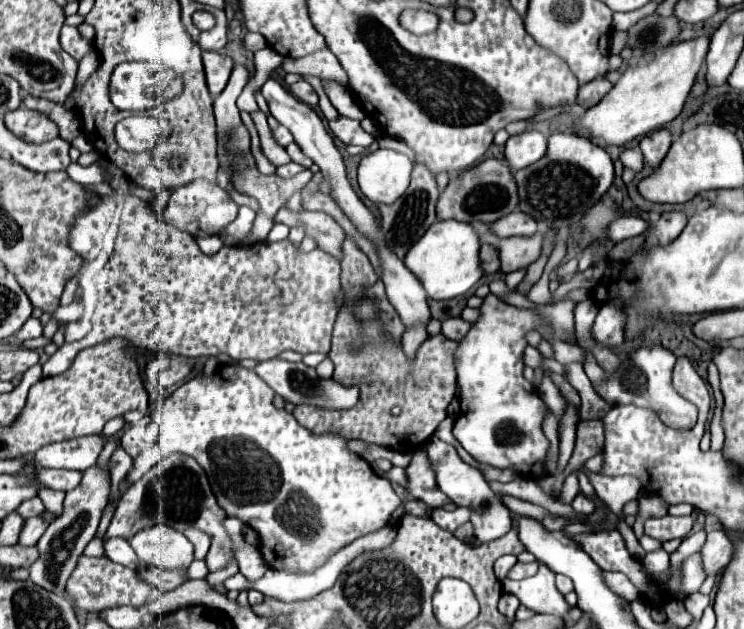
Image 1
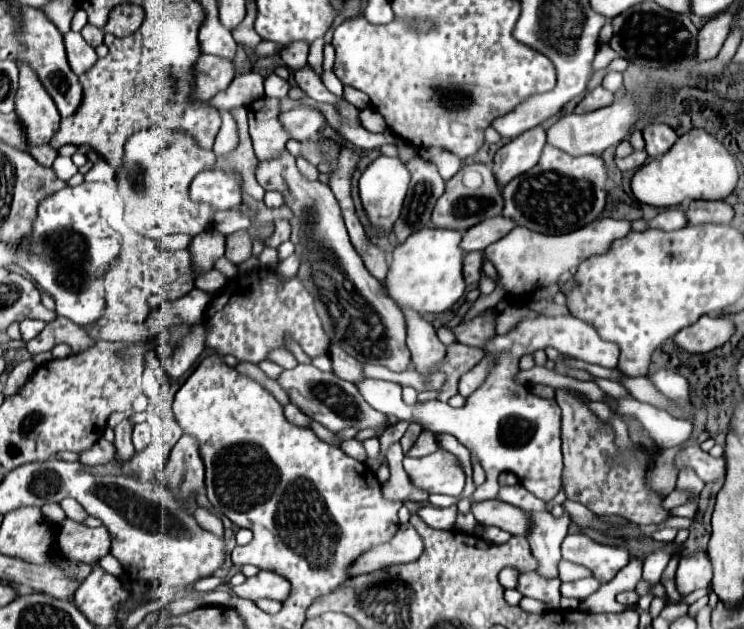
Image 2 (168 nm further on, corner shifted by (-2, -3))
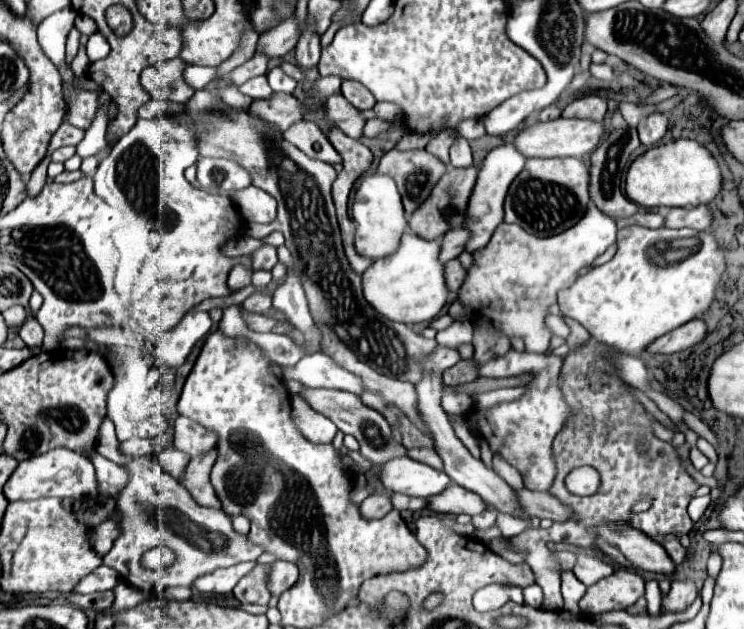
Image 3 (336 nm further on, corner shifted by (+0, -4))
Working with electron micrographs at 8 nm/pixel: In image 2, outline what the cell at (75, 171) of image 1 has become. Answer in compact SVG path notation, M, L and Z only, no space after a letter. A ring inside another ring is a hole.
M57 156L53 162L53 170L57 178L63 178L63 180L69 180L73 174L77 174L77 166L73 164L71 156Z

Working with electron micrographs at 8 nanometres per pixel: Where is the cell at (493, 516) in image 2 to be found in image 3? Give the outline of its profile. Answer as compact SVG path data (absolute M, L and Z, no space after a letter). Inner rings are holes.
M451 483L443 495L433 495L427 499L427 509L433 513L443 513L443 515L477 515L485 509L487 505L481 501L481 497L473 491L465 491L463 487L457 487Z

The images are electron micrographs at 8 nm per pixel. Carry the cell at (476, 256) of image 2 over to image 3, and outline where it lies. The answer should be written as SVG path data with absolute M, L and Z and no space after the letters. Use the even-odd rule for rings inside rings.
M451 259L449 263L445 263L445 285L449 287L449 293L455 295L461 287L465 279L465 269L461 267L461 263L457 259Z

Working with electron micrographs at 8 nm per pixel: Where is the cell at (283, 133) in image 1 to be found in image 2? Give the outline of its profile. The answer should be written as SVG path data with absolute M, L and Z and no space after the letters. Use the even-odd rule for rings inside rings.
M299 106L295 110L283 112L279 120L283 128L289 132L291 140L299 140L299 142L305 142L311 136L319 134L319 128L325 124L323 114L311 106Z

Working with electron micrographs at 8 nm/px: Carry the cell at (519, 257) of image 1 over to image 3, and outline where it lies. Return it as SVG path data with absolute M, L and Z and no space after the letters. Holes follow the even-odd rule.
M589 203L581 223L555 237L535 237L525 229L501 223L485 249L473 253L473 267L467 269L465 283L457 299L473 309L473 317L487 319L503 335L521 337L531 353L549 349L551 331L545 327L549 307L557 303L557 293L571 287L579 271L589 267L609 245L615 243L615 221Z

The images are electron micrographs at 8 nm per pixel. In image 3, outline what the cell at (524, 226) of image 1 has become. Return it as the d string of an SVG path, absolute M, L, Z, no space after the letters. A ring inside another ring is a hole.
M457 229L457 231L447 231L441 239L441 263L447 263L451 259L455 259L461 251L463 251L463 245L467 241L469 233L465 229Z

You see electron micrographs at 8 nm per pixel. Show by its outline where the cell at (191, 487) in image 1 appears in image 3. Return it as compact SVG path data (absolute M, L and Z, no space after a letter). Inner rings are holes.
M177 417L175 421L175 441L173 445L185 453L189 453L191 457L201 455L205 451L209 451L211 447L217 445L217 435L213 435L213 431L205 431L205 427L201 427L199 423L193 423L191 419L185 417Z

